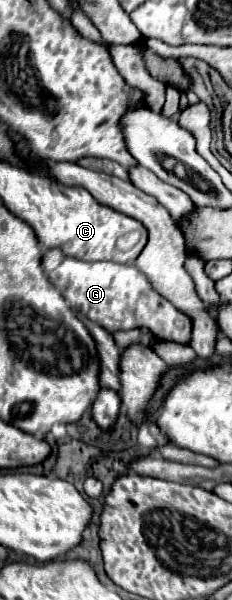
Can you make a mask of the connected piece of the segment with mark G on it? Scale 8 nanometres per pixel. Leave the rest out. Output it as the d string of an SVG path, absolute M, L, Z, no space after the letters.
M54 247L44 251L42 267L50 283L56 289L60 289L66 303L70 303L72 309L78 307L78 311L84 317L98 323L106 331L114 333L118 329L128 331L136 327L146 327L152 331L152 335L156 335L156 339L176 341L184 345L190 343L190 319L182 315L182 311L172 307L170 301L162 299L150 287L150 283L146 283L146 277L138 275L138 269L134 265L120 265L112 261L88 263L82 259L62 255L62 251Z

